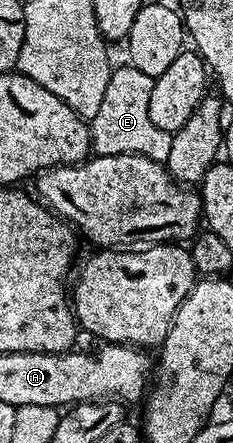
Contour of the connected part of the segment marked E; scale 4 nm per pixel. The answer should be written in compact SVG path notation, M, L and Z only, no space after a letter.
M131 62L113 67L110 82L106 82L106 94L98 114L90 122L92 152L97 156L114 154L138 154L151 160L167 162L170 158L172 133L158 130L150 118L150 90L154 77L142 74Z

